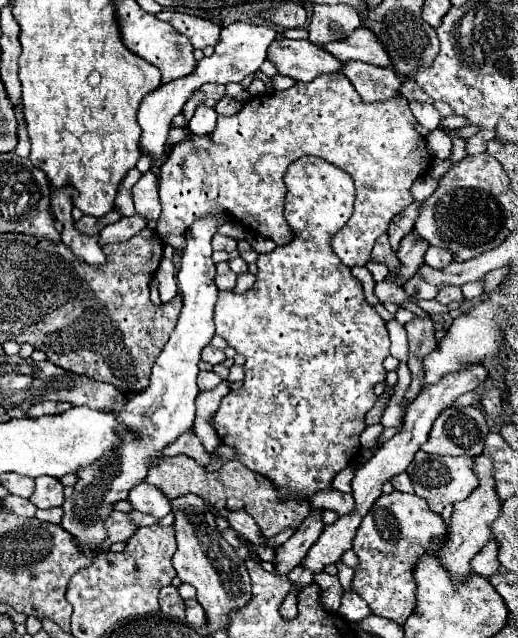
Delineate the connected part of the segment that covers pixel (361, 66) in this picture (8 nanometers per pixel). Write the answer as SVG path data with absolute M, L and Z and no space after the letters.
M350 60L344 62L344 68L340 72L352 82L364 102L388 100L396 96L400 88L400 78L390 68L378 68L366 62Z

